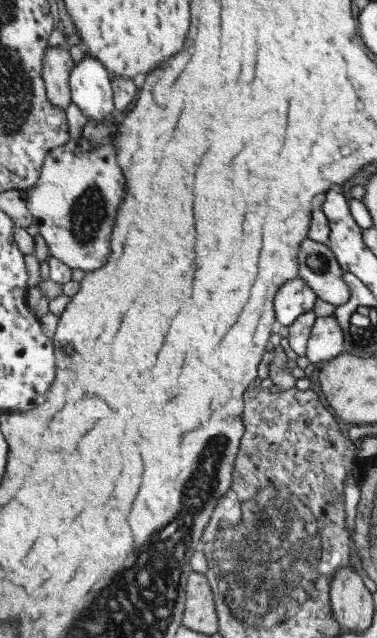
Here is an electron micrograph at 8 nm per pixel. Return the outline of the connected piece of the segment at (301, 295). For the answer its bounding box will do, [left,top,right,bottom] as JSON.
[272,277,316,327]

